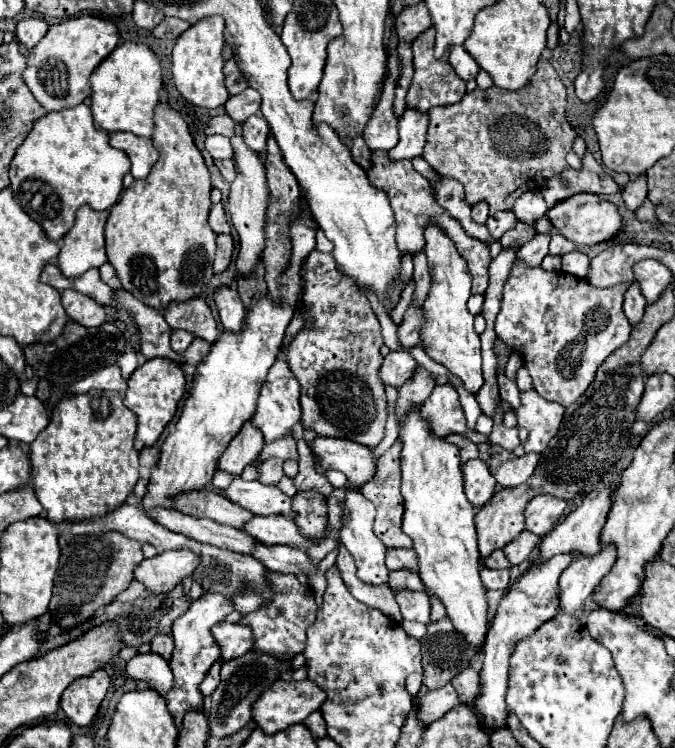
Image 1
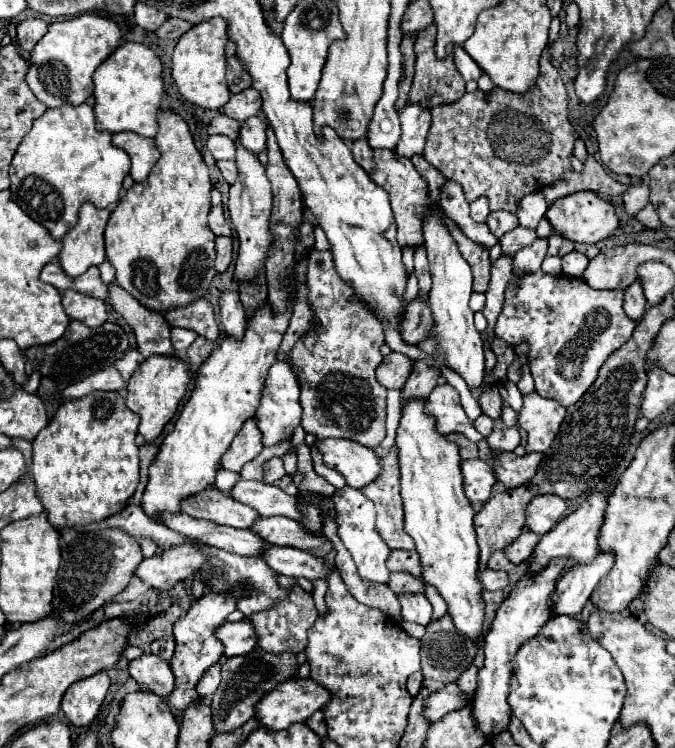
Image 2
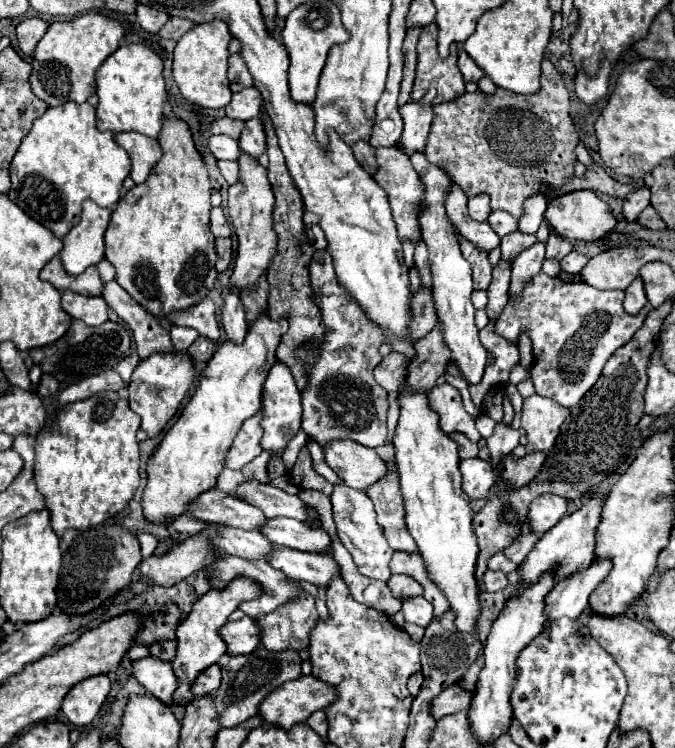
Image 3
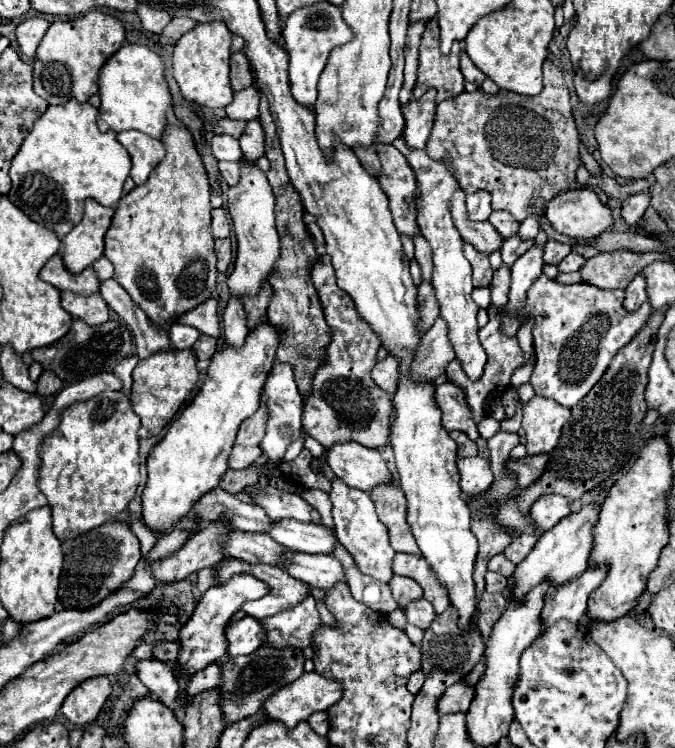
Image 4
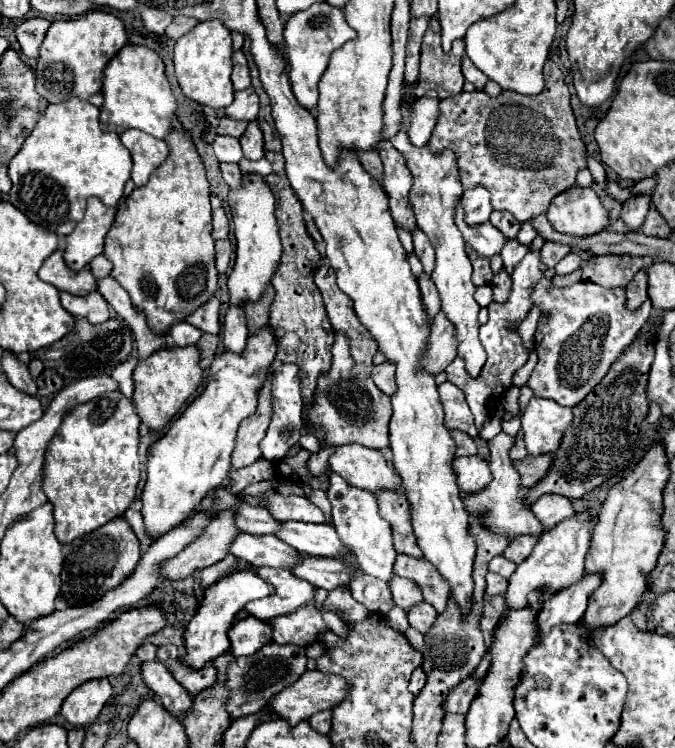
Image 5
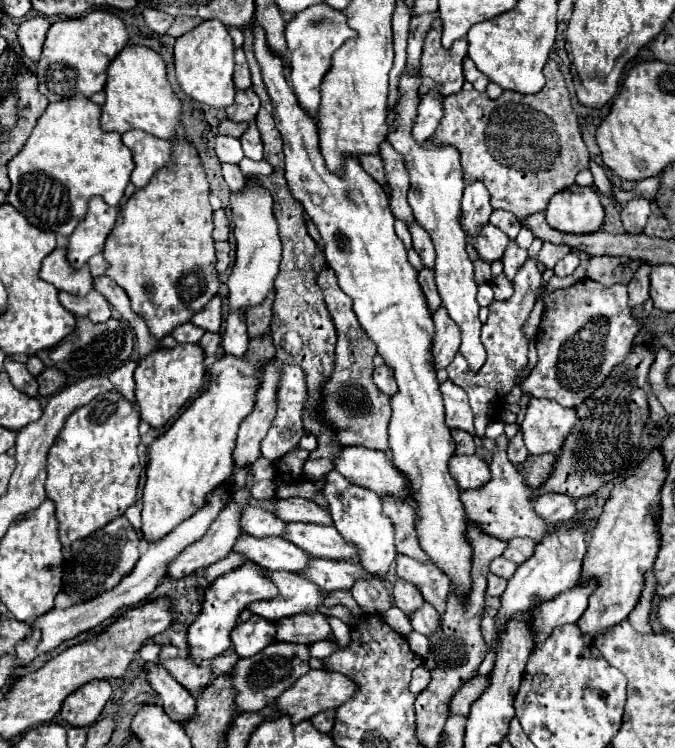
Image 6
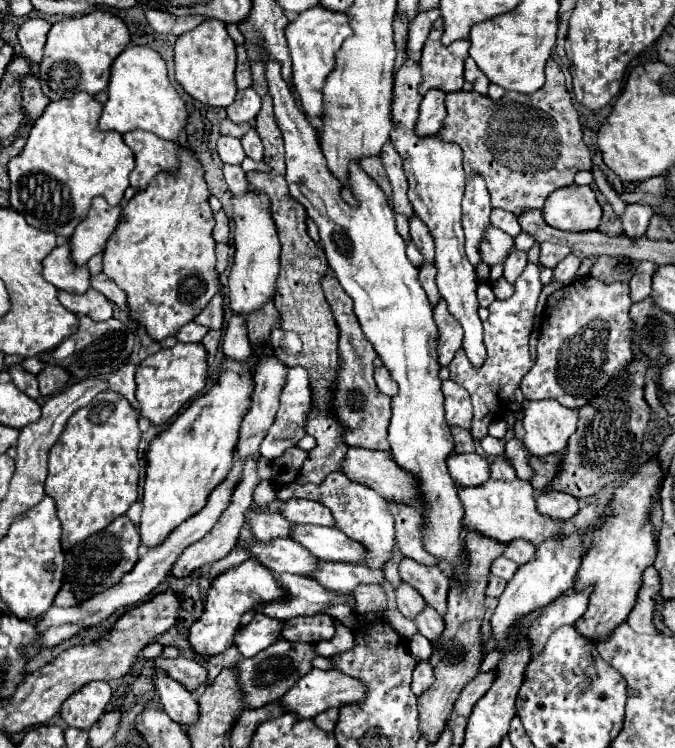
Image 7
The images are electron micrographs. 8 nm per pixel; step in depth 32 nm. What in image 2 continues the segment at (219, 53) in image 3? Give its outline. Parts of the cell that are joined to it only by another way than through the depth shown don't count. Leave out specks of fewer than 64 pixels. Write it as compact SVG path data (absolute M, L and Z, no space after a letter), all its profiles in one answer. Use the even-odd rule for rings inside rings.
M220 16L192 26L188 32L180 36L172 54L172 78L178 86L178 92L188 102L210 110L222 108L228 102L230 92L226 86L226 56L224 56L226 42L228 42L226 22Z

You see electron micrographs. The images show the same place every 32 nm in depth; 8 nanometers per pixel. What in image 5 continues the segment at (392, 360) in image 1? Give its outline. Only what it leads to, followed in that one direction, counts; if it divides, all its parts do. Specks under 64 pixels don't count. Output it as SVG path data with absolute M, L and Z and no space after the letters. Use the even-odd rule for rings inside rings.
M388 360L374 366L372 368L372 380L382 392L392 396L396 392L396 366L392 366Z

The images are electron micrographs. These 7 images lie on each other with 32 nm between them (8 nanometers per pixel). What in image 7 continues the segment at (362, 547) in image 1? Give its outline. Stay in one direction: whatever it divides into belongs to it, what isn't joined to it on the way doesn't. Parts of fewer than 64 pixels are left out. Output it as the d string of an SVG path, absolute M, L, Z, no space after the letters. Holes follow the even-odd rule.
M332 472L322 484L298 484L292 482L284 488L278 490L278 500L288 500L288 498L306 498L306 500L314 500L314 502L322 502L324 506L330 508L334 520L336 520L336 528L340 532L344 532L350 540L360 542L366 550L366 566L370 570L384 570L386 562L392 558L394 552L394 524L392 524L392 516L388 516L386 510L386 500L380 498L374 490L370 490L364 484L356 484L350 482L348 478L342 476L342 472Z

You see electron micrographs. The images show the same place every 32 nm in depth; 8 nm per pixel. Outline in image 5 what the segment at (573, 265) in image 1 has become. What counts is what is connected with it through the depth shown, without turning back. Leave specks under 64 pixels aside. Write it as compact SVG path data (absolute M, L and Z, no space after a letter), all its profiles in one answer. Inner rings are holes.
M570 252L566 258L562 258L562 260L556 264L556 274L570 274L570 272L574 272L576 268L580 268L580 264L582 264L580 254Z

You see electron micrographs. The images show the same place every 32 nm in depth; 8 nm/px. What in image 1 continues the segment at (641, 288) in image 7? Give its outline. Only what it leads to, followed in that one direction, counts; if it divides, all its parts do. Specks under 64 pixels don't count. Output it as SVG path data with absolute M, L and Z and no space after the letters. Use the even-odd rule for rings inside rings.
M634 282L634 284L628 288L626 298L624 298L624 314L626 314L626 318L628 318L628 322L630 322L632 326L636 326L636 324L642 320L644 308L646 308L646 300L644 300L638 284Z

